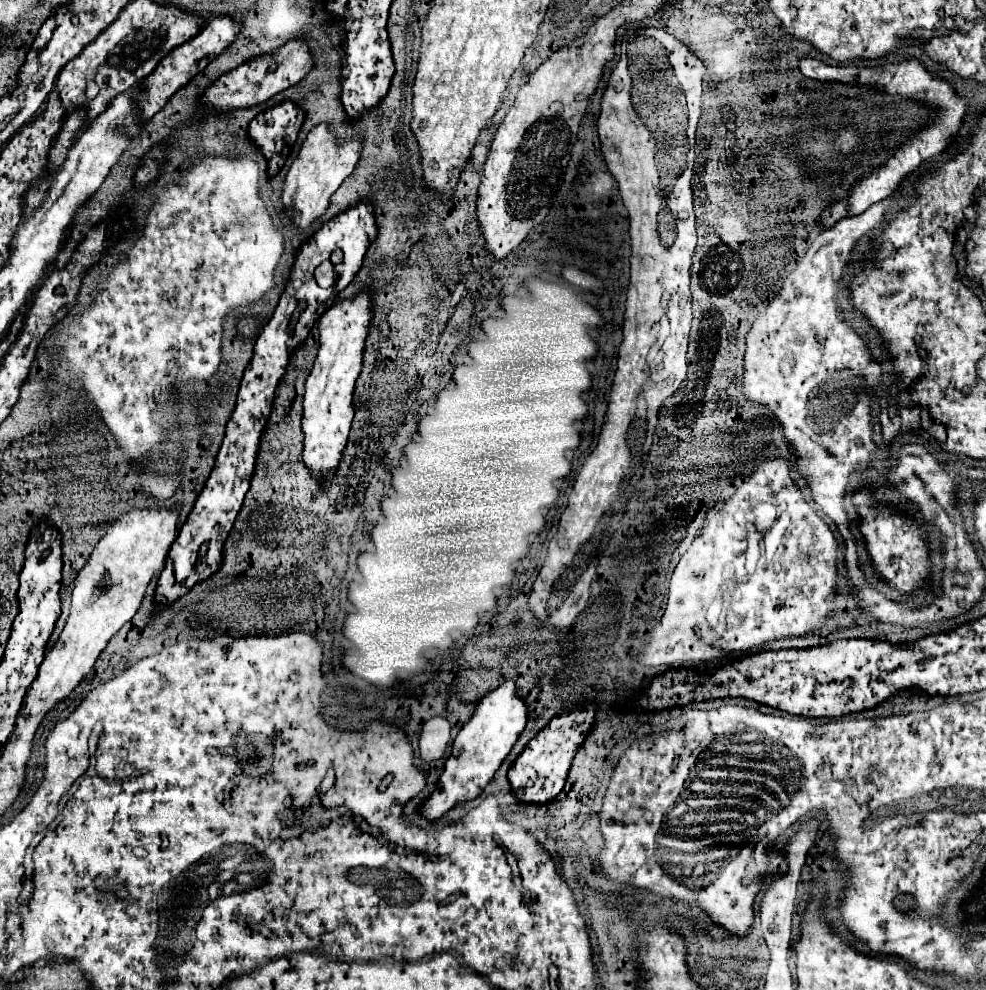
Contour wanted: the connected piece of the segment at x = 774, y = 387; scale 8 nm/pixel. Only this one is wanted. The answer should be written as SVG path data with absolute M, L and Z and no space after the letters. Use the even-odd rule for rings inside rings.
M889 197L871 205L857 217L839 221L833 229L821 231L805 257L797 263L797 269L783 281L781 291L757 317L747 335L747 351L743 357L743 395L751 403L767 405L771 409L777 423L783 427L785 441L791 449L795 447L795 455L799 457L799 475L809 483L811 499L821 507L821 511L827 513L843 511L843 481L847 481L851 473L849 469L855 469L855 465L868 469L877 453L871 437L871 391L875 391L881 381L881 363L871 361L871 353L865 343L843 323L841 313L835 309L837 283L841 279L843 267L847 265L851 247L855 247L855 243L871 229L881 225L885 209L895 201L895 197ZM817 333L823 333L823 339L819 339Z

